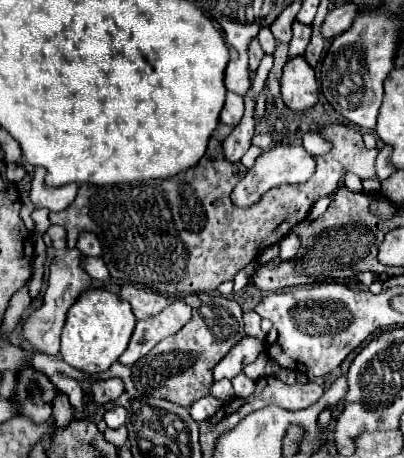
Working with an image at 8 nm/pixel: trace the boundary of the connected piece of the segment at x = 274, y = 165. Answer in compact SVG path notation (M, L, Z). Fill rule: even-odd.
M275 144L271 150L263 152L255 166L251 170L247 170L245 178L233 188L231 192L231 202L235 206L253 206L257 200L261 200L261 196L275 186L281 184L297 184L303 180L309 180L311 174L315 172L315 160L309 152L305 152L303 146L289 146L289 144Z

